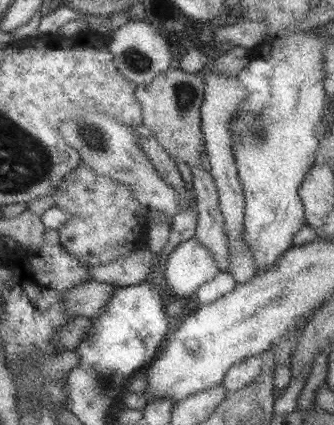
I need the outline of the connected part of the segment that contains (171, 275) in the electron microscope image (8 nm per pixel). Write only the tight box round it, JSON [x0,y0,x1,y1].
[164,235,221,297]

